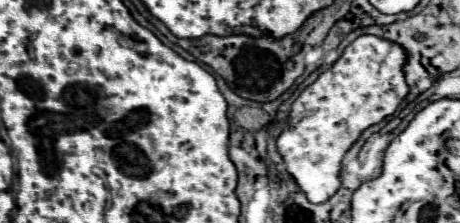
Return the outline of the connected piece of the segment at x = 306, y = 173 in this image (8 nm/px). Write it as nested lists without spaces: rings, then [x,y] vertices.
[[[360,35],[344,49],[342,57],[320,73],[292,103],[288,127],[278,137],[276,145],[286,163],[286,171],[312,203],[322,203],[338,191],[340,161],[346,151],[364,129],[394,115],[408,95],[410,89],[402,71],[404,63],[406,51],[398,43],[374,35]]]

